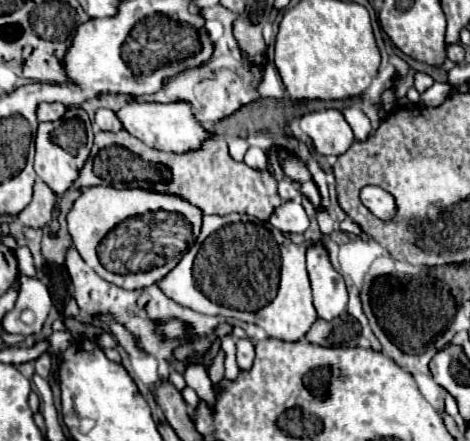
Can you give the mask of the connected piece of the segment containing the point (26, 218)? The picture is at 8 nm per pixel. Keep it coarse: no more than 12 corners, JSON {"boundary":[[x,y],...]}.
{"boundary":[[38,180],[17,219],[31,229],[51,221],[53,192]]}

